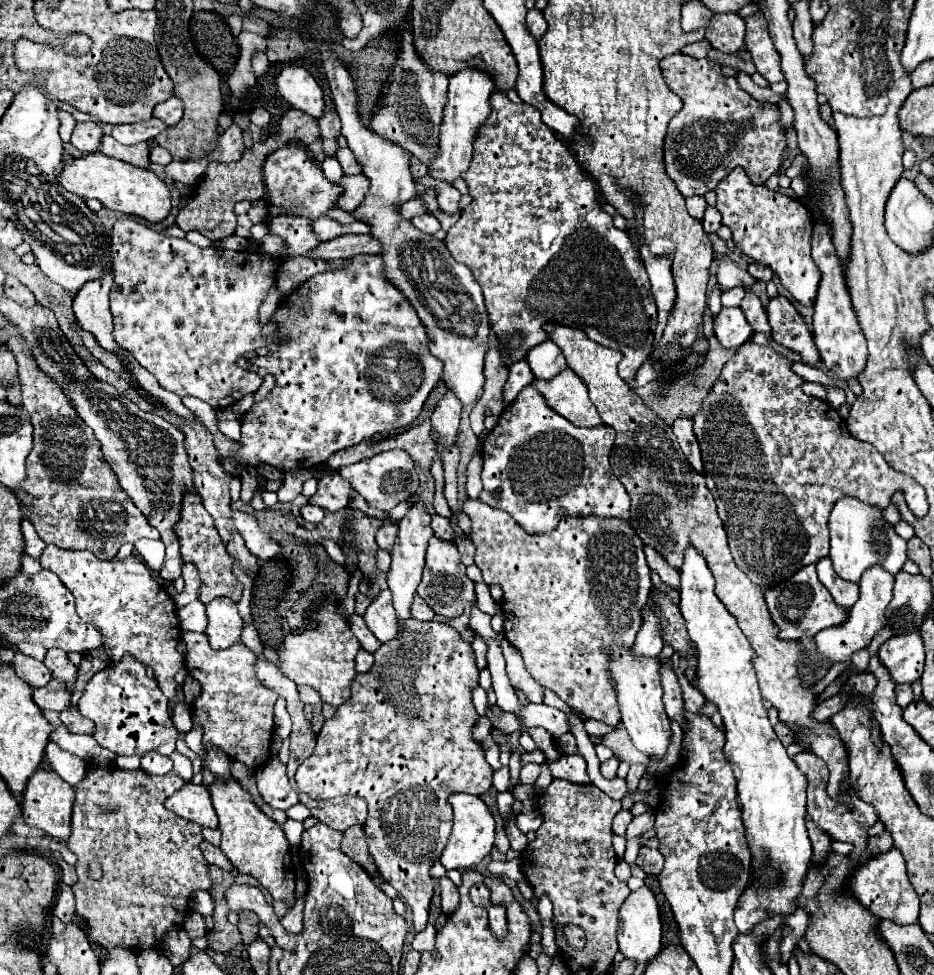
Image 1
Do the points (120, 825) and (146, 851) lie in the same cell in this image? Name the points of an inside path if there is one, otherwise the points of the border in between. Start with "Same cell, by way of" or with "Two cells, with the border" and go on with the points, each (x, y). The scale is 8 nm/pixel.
Same cell, by way of (122, 849)

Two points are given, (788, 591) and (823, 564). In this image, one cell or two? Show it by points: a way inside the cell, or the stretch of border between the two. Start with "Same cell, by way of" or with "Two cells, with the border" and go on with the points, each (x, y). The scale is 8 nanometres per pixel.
Two cells, with the border (816, 564), (820, 583), (830, 591), (830, 595), (834, 598), (834, 603), (838, 607), (843, 607), (847, 612)

